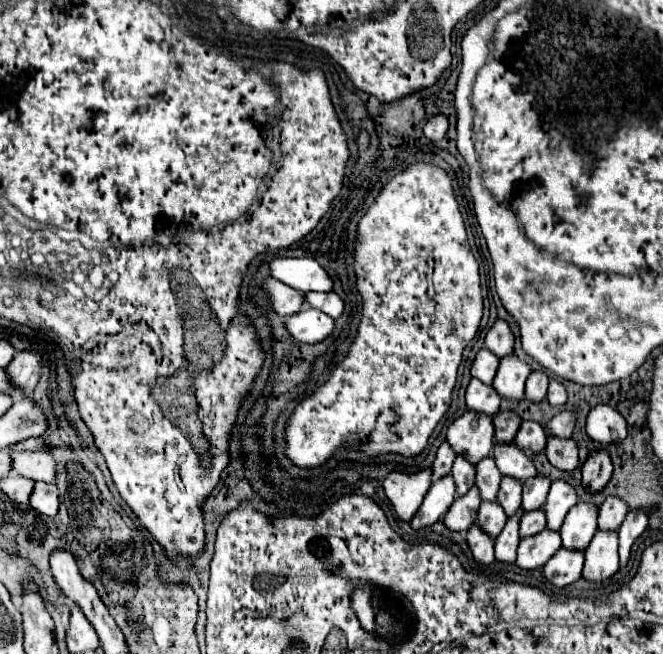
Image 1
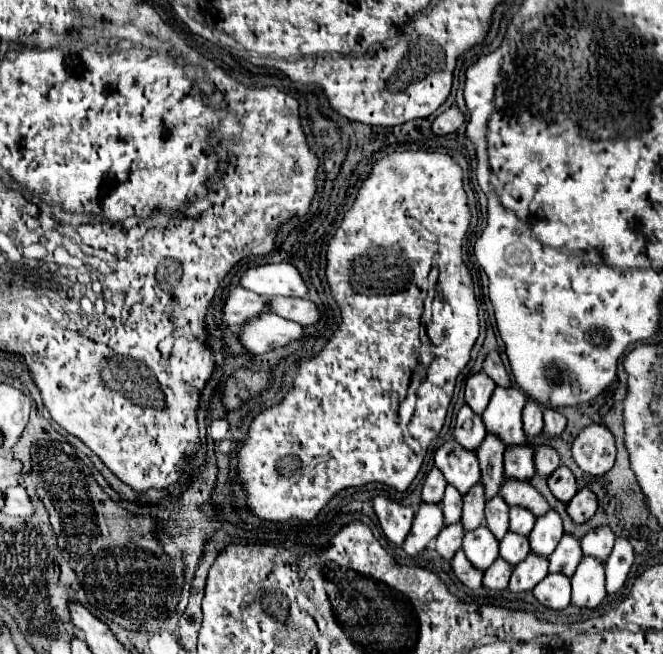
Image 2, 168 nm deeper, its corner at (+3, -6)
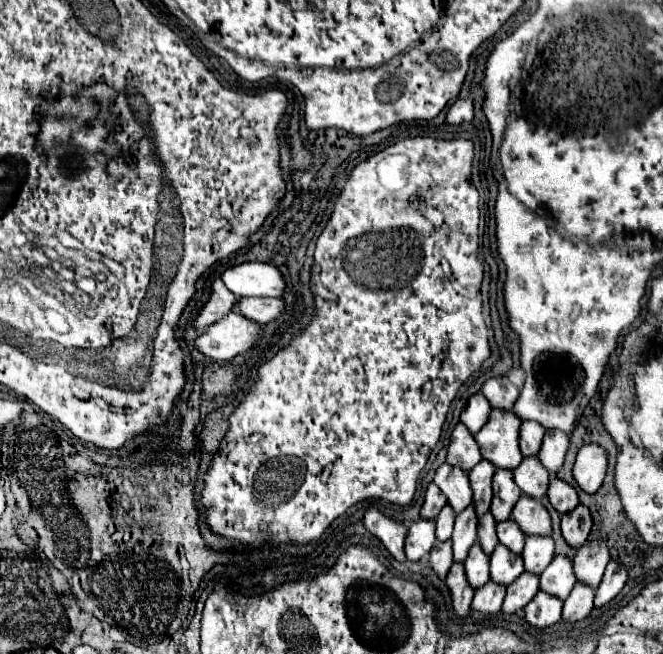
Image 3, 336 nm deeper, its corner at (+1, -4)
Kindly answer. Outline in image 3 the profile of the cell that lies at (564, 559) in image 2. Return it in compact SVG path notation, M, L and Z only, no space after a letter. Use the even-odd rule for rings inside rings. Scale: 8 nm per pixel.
M555 555L555 559L549 563L549 567L541 573L539 589L543 589L545 593L551 593L555 597L567 599L575 581L577 579L573 577L573 561L565 555Z

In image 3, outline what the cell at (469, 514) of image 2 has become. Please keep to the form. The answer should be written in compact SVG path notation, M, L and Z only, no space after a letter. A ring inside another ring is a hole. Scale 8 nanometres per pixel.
M473 503L457 515L455 531L451 535L455 561L463 561L467 557L469 547L477 541L477 521L479 519L477 519L477 513L473 511Z

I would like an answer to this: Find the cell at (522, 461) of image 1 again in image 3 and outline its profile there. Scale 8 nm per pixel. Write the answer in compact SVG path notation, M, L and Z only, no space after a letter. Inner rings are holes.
M525 493L519 497L519 501L515 503L511 517L517 521L517 525L525 531L525 535L551 535L551 517L549 511L545 509L543 503L537 503L535 497L525 497Z

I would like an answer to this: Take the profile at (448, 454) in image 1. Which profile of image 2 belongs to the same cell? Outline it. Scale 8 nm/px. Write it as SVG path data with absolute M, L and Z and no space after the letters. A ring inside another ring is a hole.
M431 469L431 473L425 479L425 485L423 485L423 493L421 493L423 501L425 503L441 503L445 487L447 487L447 483L443 481L443 475L439 475L439 471Z

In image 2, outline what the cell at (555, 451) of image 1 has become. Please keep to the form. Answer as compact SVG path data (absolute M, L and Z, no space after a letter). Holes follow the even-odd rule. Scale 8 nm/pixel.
M559 467L549 477L549 489L561 503L569 503L571 497L577 493L577 483L575 483L573 473L567 467Z

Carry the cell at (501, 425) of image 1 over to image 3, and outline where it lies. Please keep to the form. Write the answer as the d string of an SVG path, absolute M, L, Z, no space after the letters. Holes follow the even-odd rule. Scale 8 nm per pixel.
M479 461L469 471L469 481L471 481L471 489L473 489L473 501L475 501L475 509L477 509L479 517L491 505L493 475L495 475L495 465L489 465L489 461Z

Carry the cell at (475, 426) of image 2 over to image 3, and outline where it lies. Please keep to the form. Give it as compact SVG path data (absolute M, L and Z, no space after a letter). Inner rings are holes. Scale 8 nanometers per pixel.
M457 423L453 433L451 433L447 461L451 465L459 465L467 471L473 469L481 461L481 451L477 449L475 435L471 435L469 429L465 429L461 423Z

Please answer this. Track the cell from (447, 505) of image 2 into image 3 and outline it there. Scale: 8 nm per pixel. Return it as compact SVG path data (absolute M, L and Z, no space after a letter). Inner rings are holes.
M445 505L435 521L437 521L437 539L439 541L447 541L451 537L451 533L453 533L455 513L449 509L449 505Z

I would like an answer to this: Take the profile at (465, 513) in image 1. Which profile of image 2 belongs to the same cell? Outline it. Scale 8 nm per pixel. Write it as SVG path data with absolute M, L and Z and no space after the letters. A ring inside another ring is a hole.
M455 523L455 527L443 527L443 531L437 535L437 553L445 559L445 561L451 561L455 551L459 551L459 543L463 541L463 529L461 529L461 523Z

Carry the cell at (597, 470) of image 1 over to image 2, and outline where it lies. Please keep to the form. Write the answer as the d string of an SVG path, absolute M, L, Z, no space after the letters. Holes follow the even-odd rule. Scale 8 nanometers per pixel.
M579 489L577 495L571 499L571 503L567 505L567 513L577 525L589 521L595 511L597 511L597 499L595 493L591 493L589 489Z

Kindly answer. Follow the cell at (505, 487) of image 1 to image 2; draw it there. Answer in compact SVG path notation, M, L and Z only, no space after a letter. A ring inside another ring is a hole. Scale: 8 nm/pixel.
M495 495L495 499L487 501L485 527L493 533L493 537L497 541L501 541L503 535L507 533L507 515L509 515L509 507L507 507L507 503L503 503L503 499L499 499L499 495Z

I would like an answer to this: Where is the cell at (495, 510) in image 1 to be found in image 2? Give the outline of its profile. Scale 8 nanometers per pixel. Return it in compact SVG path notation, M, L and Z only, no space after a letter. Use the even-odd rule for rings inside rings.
M487 527L469 531L463 537L461 549L473 563L473 567L479 571L487 571L499 555L499 543L497 539L491 539L491 531L487 531Z

